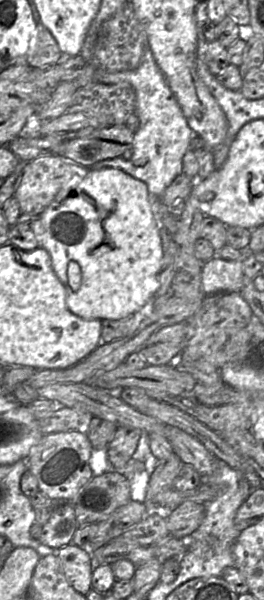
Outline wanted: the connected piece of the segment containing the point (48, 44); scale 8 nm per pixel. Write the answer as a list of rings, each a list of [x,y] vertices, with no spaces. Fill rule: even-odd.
[[[38,21],[37,26],[37,42],[30,48],[25,57],[25,62],[31,67],[42,67],[58,63],[63,54],[51,34],[51,32]]]

